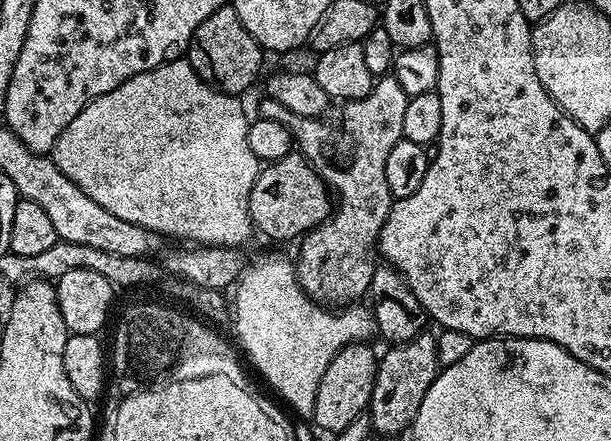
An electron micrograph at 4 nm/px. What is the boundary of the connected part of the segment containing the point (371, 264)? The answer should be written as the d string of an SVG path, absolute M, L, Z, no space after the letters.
M393 76L380 77L368 96L356 101L346 102L341 108L339 125L331 124L322 117L303 117L289 111L279 103L271 108L261 102L257 106L256 115L261 119L277 120L291 133L291 137L303 154L304 158L327 183L336 198L331 214L315 229L304 234L298 241L299 252L295 255L295 275L298 283L308 298L320 305L342 308L352 305L356 300L362 299L371 289L373 272L377 265L376 246L381 228L389 216L394 198L389 192L386 183L385 165L390 149L403 137L401 132L401 116L405 116L405 104L408 96L405 88Z

